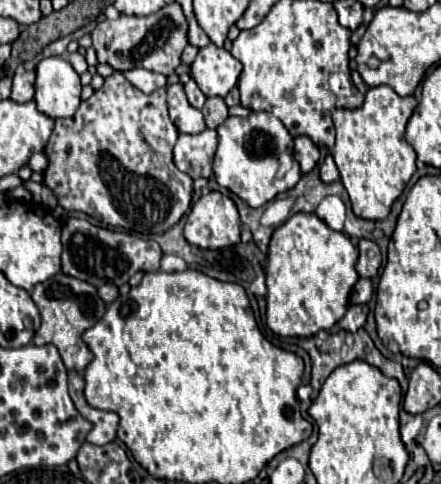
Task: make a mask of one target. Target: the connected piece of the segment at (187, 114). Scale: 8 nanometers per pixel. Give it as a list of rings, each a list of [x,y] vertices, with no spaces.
[[[181,83],[167,85],[167,105],[169,117],[181,133],[201,133],[205,129],[203,113],[193,105],[189,105]]]

